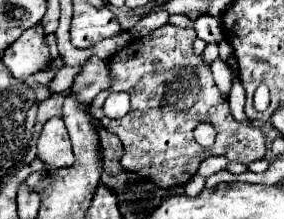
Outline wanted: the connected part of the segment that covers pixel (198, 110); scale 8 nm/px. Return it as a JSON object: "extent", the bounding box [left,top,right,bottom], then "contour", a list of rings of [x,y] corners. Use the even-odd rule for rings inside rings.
{"extent":[90,23,266,189],"contour":[[[168,23],[146,37],[134,39],[110,57],[108,69],[112,85],[100,91],[90,103],[90,115],[110,133],[120,137],[124,145],[122,167],[146,177],[162,189],[186,185],[196,173],[200,161],[210,155],[224,155],[230,161],[250,165],[266,153],[264,135],[258,125],[238,123],[232,117],[226,97],[214,85],[210,67],[206,67],[200,55],[194,55],[192,51],[194,39],[194,29],[180,29]],[[112,91],[126,91],[130,95],[130,111],[120,119],[108,119],[102,113],[104,99]],[[202,121],[212,123],[218,131],[216,143],[210,149],[200,147],[192,135],[194,127]]]}

